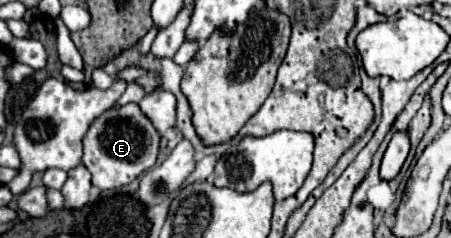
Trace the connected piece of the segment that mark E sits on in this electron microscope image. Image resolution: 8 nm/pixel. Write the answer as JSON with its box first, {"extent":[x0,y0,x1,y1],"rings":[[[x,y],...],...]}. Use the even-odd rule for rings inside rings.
{"extent":[84,104,160,190],"rings":[[[126,104],[122,108],[106,110],[84,136],[84,166],[92,174],[92,184],[100,190],[120,188],[138,178],[144,170],[156,164],[160,134],[152,122],[142,114],[138,104]]]}

